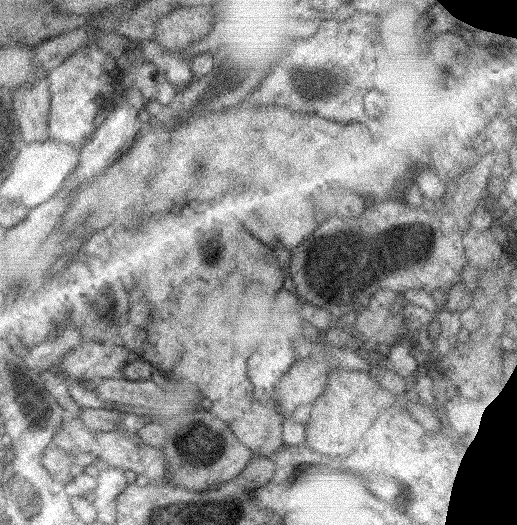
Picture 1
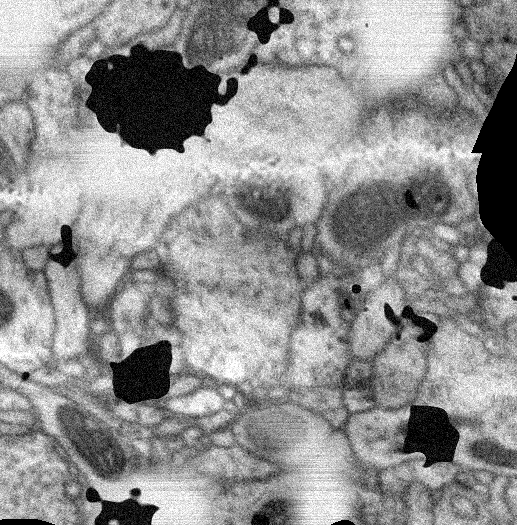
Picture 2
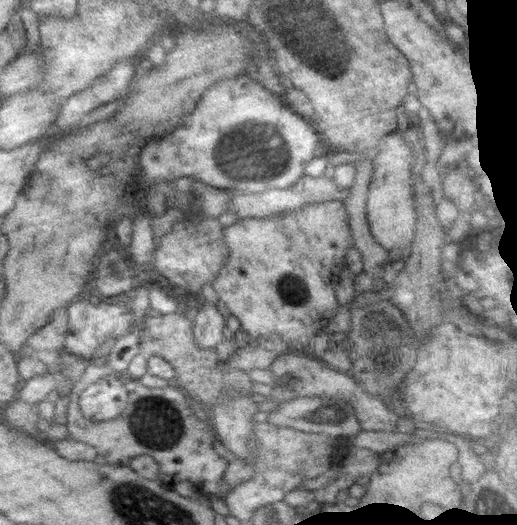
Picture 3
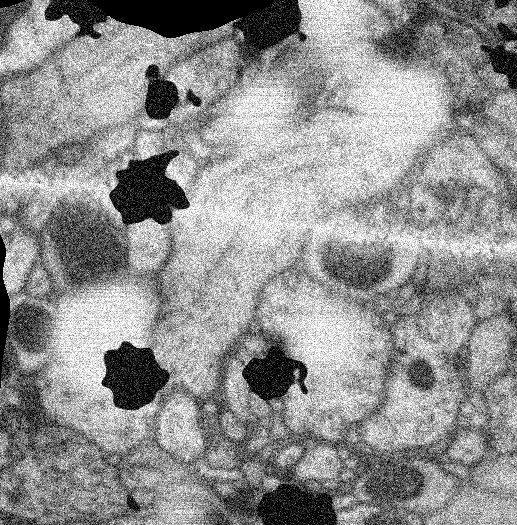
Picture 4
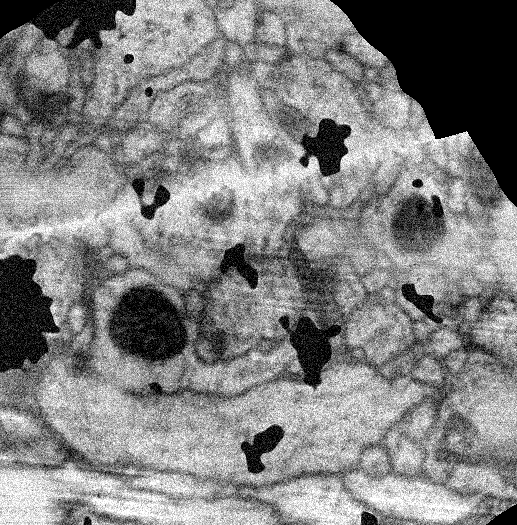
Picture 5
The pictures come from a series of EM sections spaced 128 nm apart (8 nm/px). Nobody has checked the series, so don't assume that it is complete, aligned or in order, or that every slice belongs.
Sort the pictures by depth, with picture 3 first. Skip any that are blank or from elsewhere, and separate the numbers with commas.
3, 5, 4, 2, 1

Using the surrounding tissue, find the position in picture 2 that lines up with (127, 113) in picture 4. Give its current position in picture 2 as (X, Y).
(58, 37)

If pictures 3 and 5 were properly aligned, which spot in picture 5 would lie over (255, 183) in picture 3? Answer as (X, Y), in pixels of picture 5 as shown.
(167, 304)

